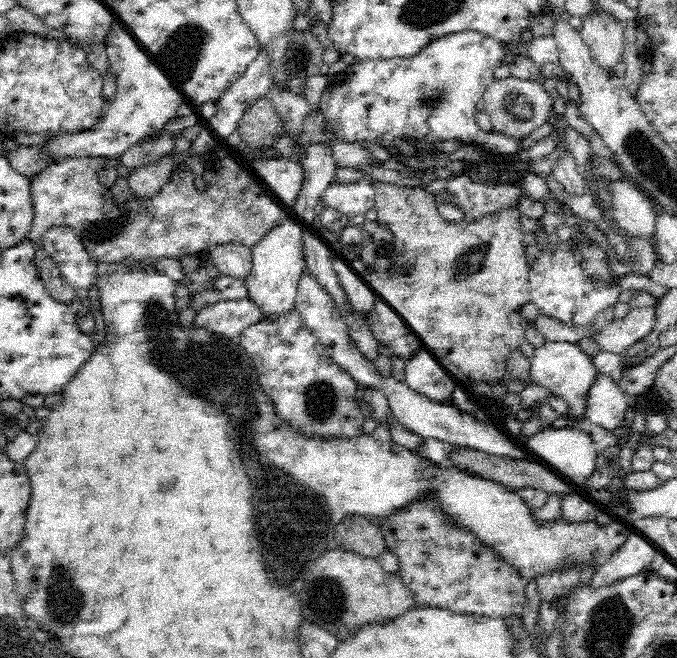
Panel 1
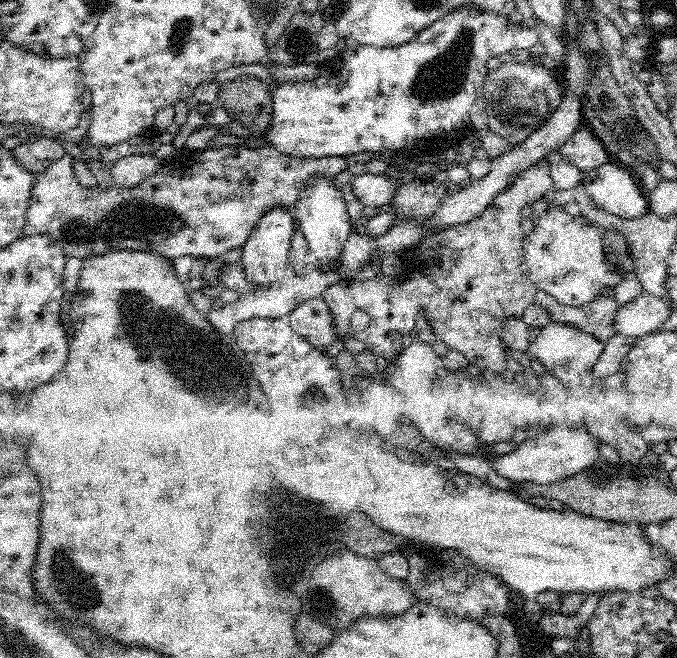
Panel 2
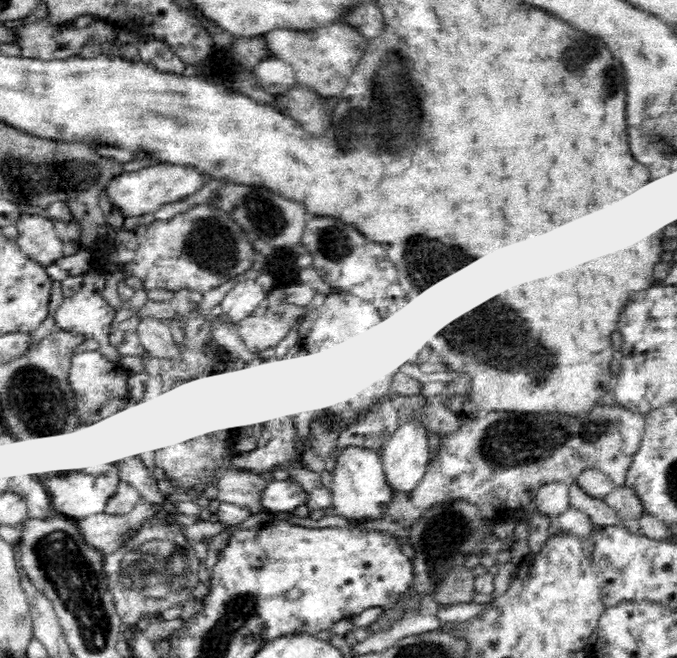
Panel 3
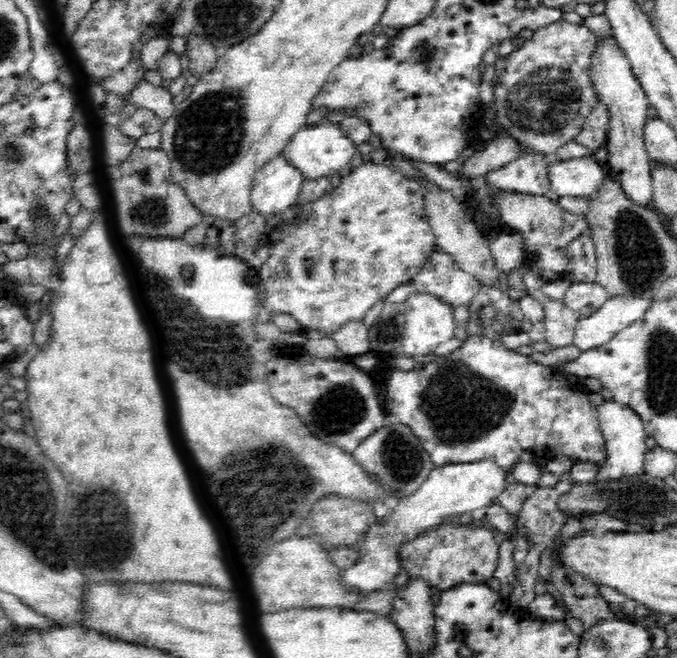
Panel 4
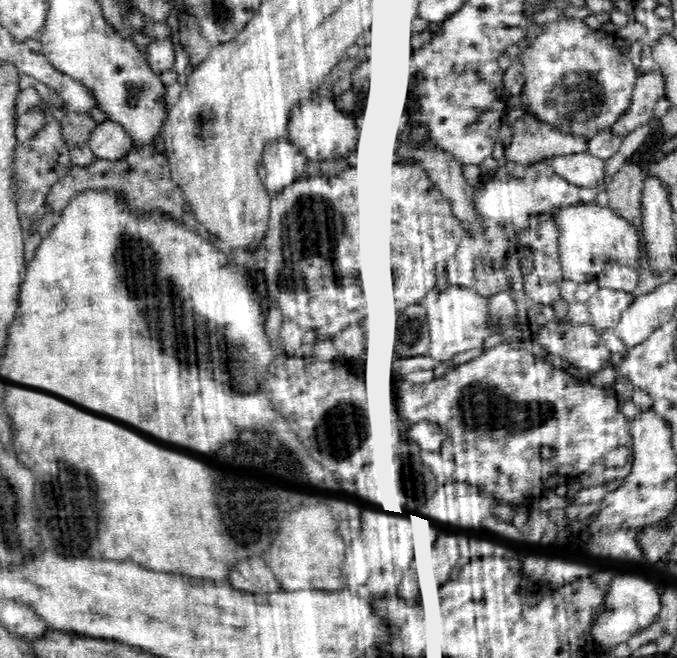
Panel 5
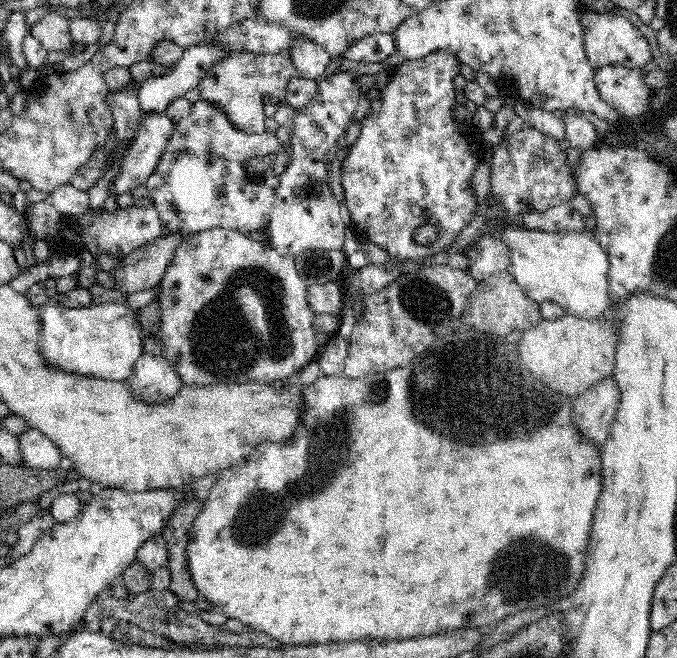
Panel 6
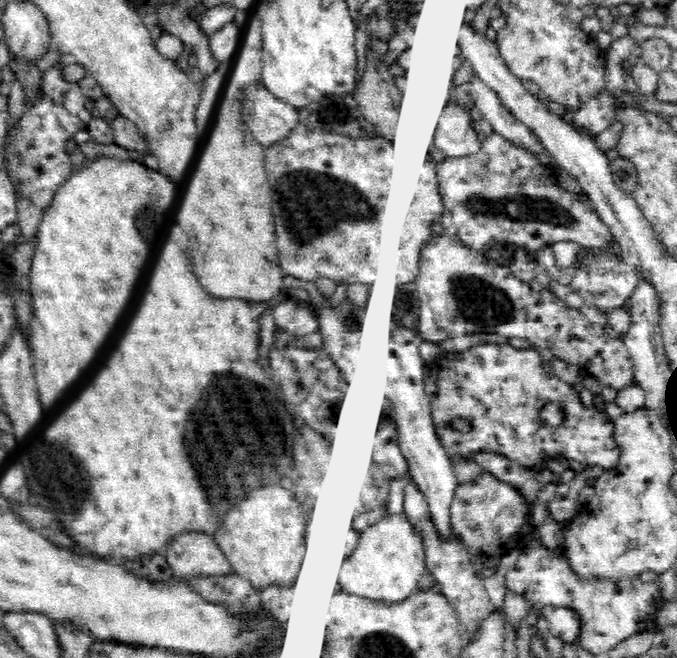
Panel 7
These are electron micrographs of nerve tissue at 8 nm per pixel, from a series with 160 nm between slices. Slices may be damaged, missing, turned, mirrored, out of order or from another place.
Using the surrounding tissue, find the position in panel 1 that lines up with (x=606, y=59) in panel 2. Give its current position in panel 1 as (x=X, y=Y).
(x=610, y=64)

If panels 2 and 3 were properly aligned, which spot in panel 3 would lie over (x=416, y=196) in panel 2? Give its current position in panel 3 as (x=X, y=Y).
(x=266, y=487)

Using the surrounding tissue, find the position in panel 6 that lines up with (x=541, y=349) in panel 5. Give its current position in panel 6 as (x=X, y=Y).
(x=338, y=147)

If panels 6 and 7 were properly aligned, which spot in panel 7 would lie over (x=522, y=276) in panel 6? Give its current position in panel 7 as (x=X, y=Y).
(x=388, y=516)

